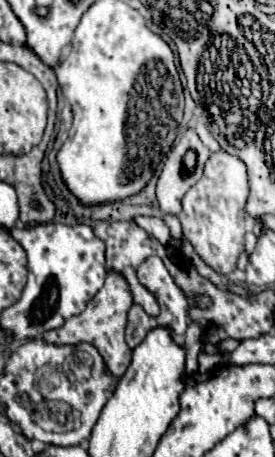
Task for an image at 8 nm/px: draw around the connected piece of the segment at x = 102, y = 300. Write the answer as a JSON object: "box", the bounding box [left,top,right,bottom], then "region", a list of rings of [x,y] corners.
{"box":[42,272,132,378],"region":[[[108,272],[104,286],[88,302],[86,310],[78,316],[72,316],[60,330],[44,332],[42,338],[44,338],[44,342],[56,344],[56,346],[62,346],[62,344],[76,346],[80,342],[92,344],[104,358],[106,372],[120,378],[120,374],[124,374],[124,370],[128,368],[128,362],[130,362],[130,348],[124,342],[124,328],[126,328],[126,316],[128,316],[130,306],[132,306],[132,294],[128,294],[128,284],[124,282],[124,278],[120,274]]]}

